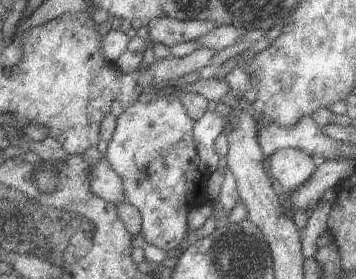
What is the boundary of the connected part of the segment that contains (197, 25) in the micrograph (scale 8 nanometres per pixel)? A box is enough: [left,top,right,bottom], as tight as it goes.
[145,16,217,48]

